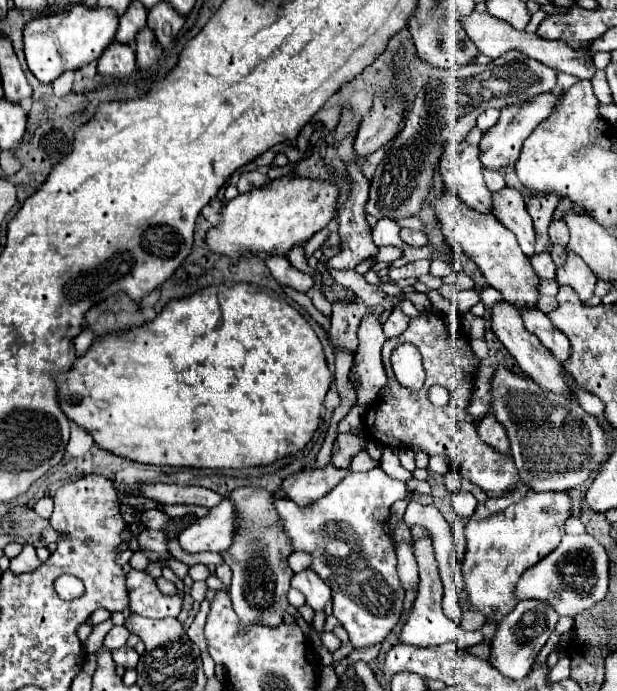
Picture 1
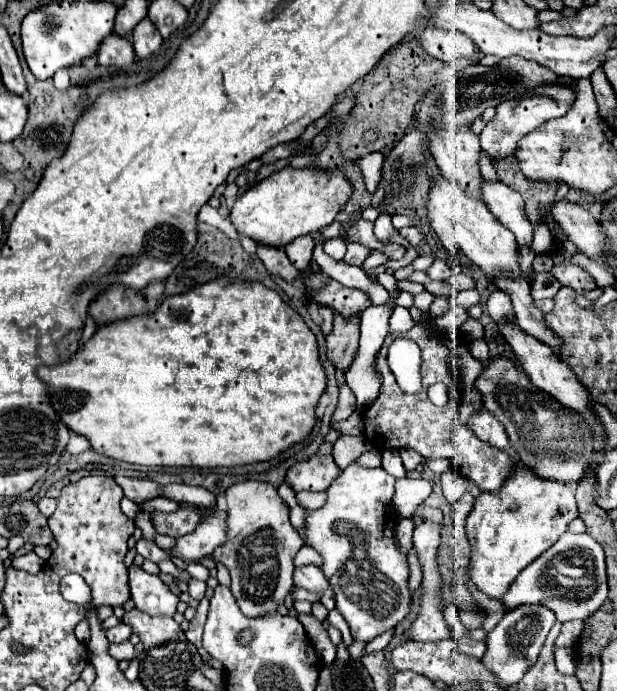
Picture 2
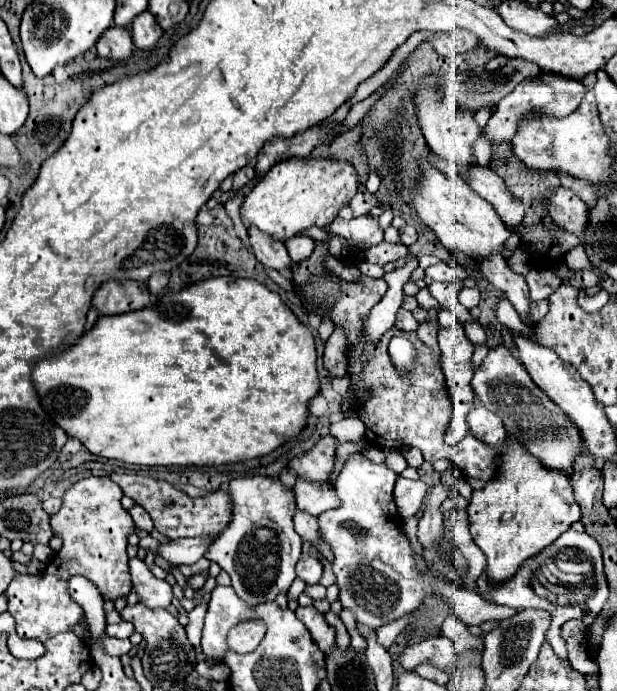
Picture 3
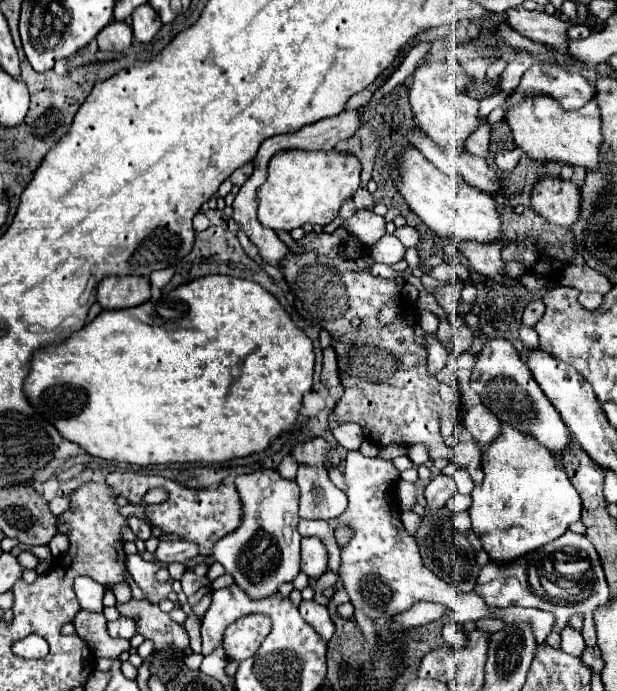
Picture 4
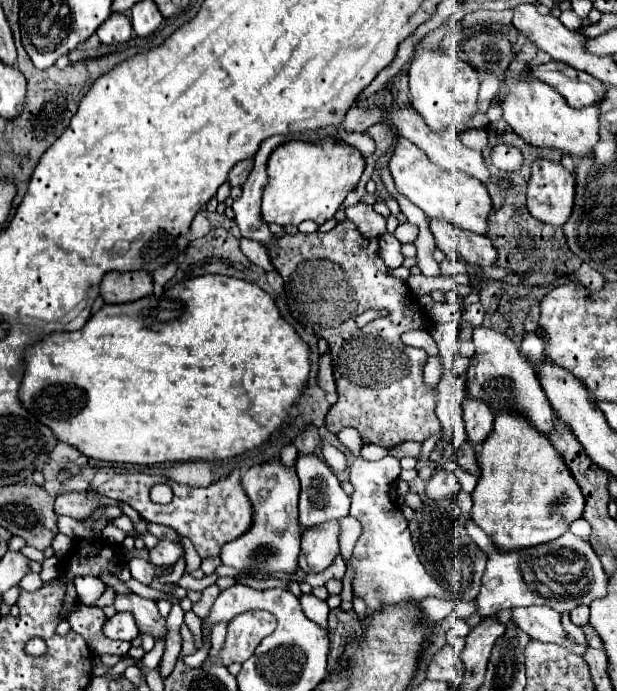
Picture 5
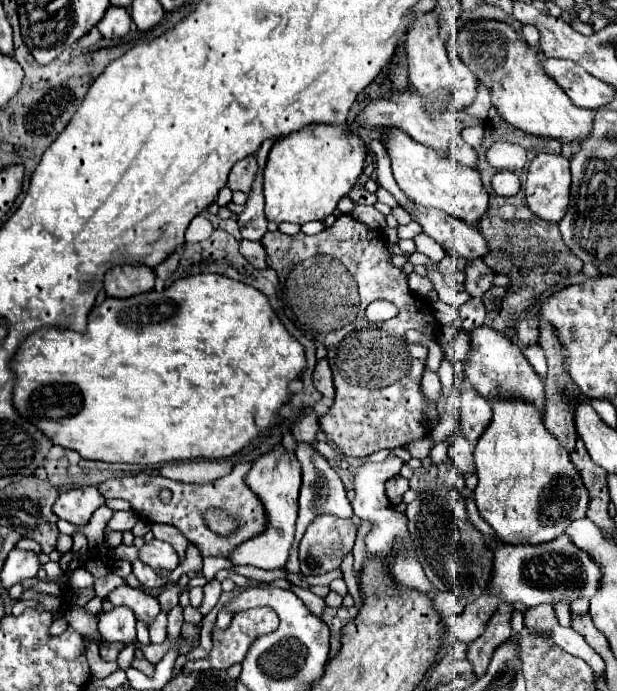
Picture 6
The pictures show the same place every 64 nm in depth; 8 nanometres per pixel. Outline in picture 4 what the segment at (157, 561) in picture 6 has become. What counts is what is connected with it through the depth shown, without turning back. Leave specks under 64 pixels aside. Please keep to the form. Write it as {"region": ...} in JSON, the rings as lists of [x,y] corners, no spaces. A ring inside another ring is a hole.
{"region":[[[160,540],[158,548],[154,552],[154,558],[164,564],[180,562],[184,566],[188,566],[188,562],[194,560],[196,556],[200,556],[200,550],[190,540]]]}

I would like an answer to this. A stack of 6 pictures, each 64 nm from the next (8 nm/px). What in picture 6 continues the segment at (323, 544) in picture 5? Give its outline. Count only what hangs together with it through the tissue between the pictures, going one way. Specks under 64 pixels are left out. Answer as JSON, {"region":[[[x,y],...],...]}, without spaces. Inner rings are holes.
{"region":[[[320,516],[316,524],[306,528],[300,540],[300,564],[304,574],[326,574],[340,566],[346,550],[352,550],[356,528],[350,520],[336,516]]]}

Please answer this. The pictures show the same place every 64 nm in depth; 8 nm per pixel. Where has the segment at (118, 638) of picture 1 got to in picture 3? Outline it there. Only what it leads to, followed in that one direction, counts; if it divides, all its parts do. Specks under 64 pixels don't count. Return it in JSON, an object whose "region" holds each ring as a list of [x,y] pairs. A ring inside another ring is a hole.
{"region":[[[128,622],[110,624],[110,626],[106,628],[106,634],[112,636],[112,638],[128,638],[132,632],[134,632],[134,628],[132,628],[132,624],[128,624]]]}

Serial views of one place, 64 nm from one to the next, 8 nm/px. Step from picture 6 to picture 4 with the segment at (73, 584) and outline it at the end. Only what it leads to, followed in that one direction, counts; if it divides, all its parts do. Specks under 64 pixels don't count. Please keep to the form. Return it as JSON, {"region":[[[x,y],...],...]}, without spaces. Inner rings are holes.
{"region":[[[78,576],[74,580],[74,592],[76,598],[82,606],[82,610],[86,612],[102,612],[102,596],[104,596],[104,586],[96,584],[96,580],[88,578],[88,576]]]}

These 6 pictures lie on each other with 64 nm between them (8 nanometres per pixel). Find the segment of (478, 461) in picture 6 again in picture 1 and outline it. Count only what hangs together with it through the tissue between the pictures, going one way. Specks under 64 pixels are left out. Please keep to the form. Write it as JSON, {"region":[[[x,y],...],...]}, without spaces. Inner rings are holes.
{"region":[[[518,486],[508,496],[480,502],[464,530],[468,548],[462,564],[462,576],[468,610],[482,614],[486,624],[498,626],[518,604],[516,584],[520,576],[560,544],[568,516],[570,498],[562,492],[540,494]]]}

